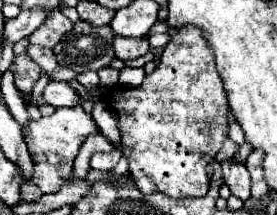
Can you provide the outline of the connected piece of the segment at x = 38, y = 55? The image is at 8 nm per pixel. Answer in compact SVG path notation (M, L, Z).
M28 46L28 54L30 58L46 72L46 74L52 74L54 70L60 68L60 64L56 62L56 54L52 52L52 48L42 48L42 46Z

